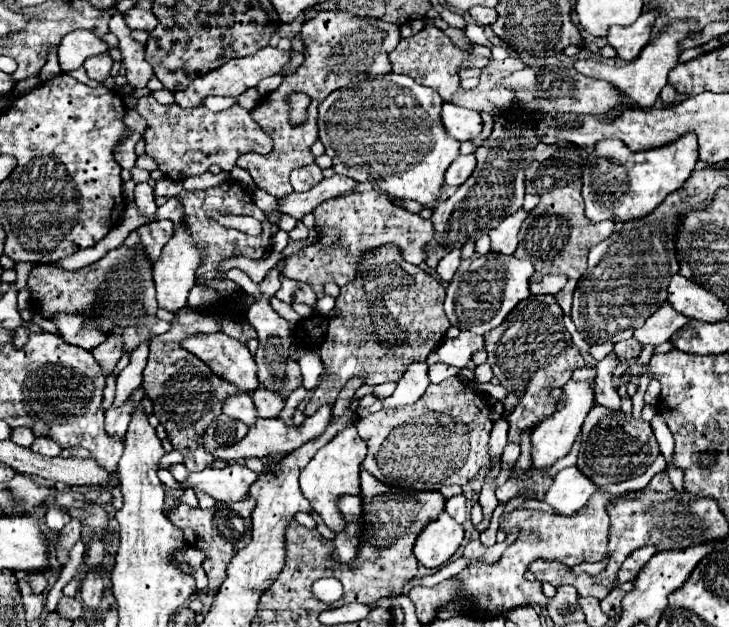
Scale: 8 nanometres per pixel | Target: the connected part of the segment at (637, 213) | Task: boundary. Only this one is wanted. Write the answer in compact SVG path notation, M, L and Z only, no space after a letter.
M685 134L665 146L631 152L621 140L603 140L595 144L583 172L583 198L587 218L601 220L635 220L653 212L667 194L683 188L697 164L697 136Z

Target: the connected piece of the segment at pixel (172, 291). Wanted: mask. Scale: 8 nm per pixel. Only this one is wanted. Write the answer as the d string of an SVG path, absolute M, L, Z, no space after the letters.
M181 224L171 240L163 246L161 258L153 266L153 282L157 288L157 302L161 308L177 312L187 304L187 294L195 286L197 278L197 268L203 264L203 250L195 244L191 232L187 230L185 224Z

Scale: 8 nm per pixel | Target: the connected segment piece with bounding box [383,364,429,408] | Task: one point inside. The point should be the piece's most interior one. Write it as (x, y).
(412, 385)

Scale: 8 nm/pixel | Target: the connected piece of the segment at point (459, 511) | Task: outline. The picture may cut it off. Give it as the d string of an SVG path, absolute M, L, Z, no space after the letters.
M457 494L453 498L447 500L447 506L445 506L445 512L449 512L459 524L465 522L467 518L467 508L465 508L465 494Z

